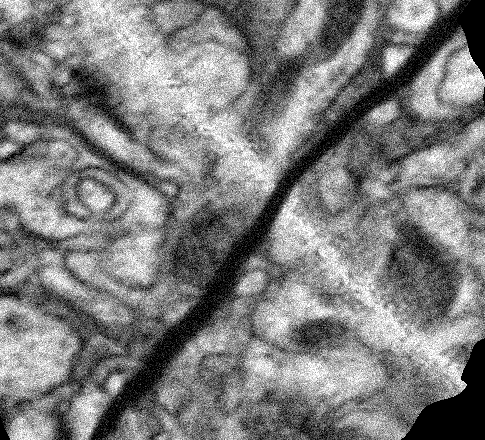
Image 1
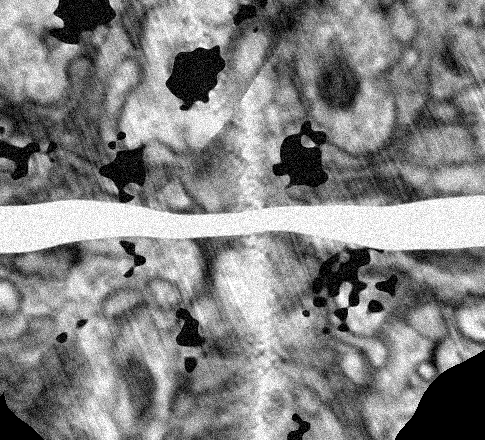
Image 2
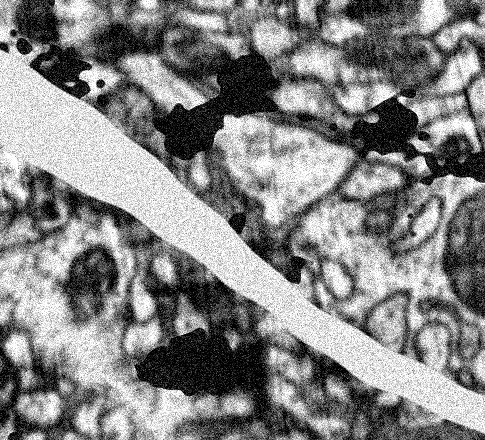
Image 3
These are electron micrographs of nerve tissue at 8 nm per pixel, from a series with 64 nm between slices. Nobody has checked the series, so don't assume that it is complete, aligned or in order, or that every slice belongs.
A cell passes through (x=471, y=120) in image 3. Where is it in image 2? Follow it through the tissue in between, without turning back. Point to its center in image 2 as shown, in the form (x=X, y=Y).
(x=151, y=368)

